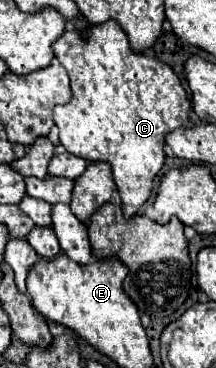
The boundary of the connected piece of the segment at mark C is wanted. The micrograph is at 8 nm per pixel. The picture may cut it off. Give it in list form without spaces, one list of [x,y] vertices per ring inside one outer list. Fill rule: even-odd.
[[[109,19],[101,25],[89,25],[83,33],[75,29],[65,31],[53,43],[53,53],[67,69],[73,91],[71,101],[65,105],[57,105],[53,113],[55,125],[59,127],[61,145],[69,153],[83,157],[85,161],[107,161],[111,165],[113,179],[123,201],[123,213],[125,217],[131,217],[149,199],[153,179],[163,167],[165,135],[171,129],[191,125],[187,117],[191,101],[173,69],[149,53],[133,51],[125,31],[117,25],[115,19]]]

